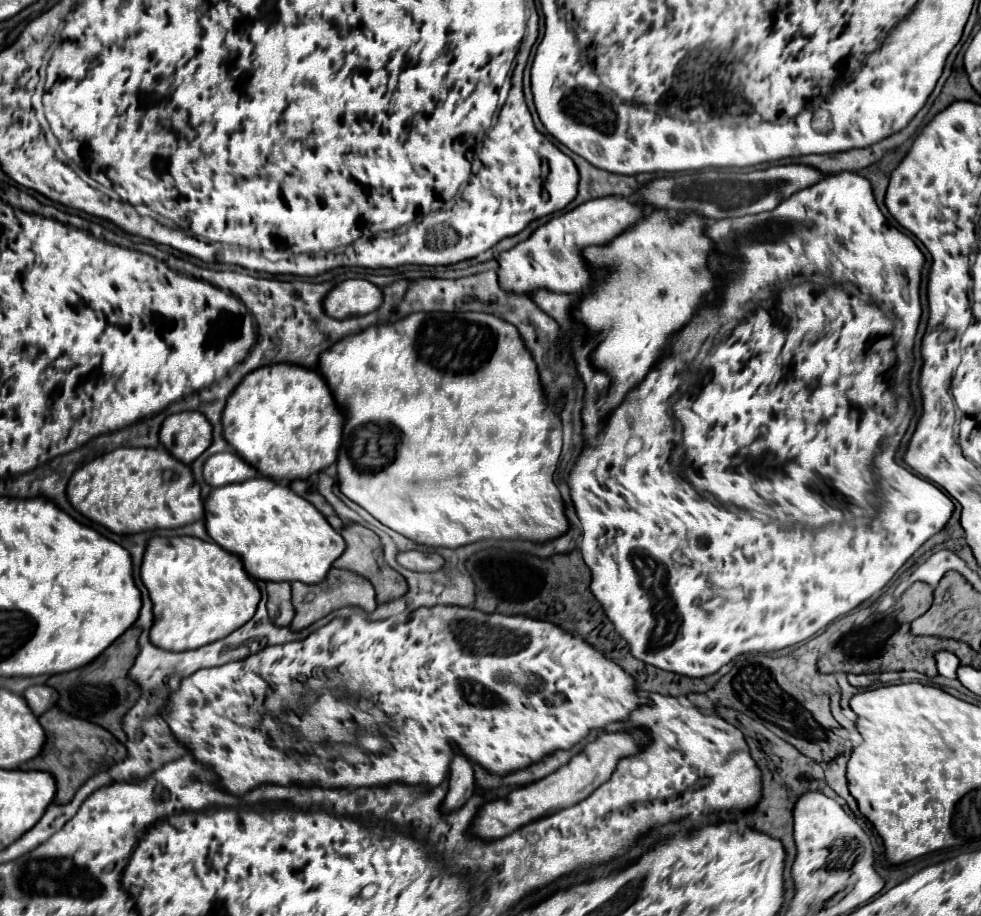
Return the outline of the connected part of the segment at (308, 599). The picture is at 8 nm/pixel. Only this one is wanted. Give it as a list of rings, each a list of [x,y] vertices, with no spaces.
[[[332,568],[328,572],[328,576],[318,584],[302,584],[302,582],[292,584],[292,604],[296,610],[296,616],[290,624],[290,628],[294,628],[294,630],[302,630],[306,626],[310,626],[312,622],[324,618],[332,610],[338,610],[344,606],[360,606],[366,612],[372,612],[378,606],[376,592],[374,592],[372,584],[368,580],[364,580],[364,576],[348,572],[348,570],[336,570],[336,568]]]

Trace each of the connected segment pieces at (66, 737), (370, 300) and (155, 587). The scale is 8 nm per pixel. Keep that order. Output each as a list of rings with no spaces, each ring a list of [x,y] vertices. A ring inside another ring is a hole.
[[[58,706],[44,712],[38,720],[46,732],[46,744],[36,758],[22,764],[20,768],[22,770],[44,770],[54,776],[54,780],[56,780],[54,804],[68,804],[72,800],[72,796],[76,794],[76,790],[90,776],[104,772],[106,768],[110,768],[110,764],[116,764],[126,758],[126,748],[108,730],[104,730],[102,726],[92,724],[88,720],[74,718],[66,712],[62,712]]]
[[[344,280],[324,298],[324,312],[332,318],[362,316],[382,304],[382,290],[368,280]]]
[[[154,536],[142,558],[140,580],[152,600],[152,642],[164,650],[194,650],[226,638],[254,616],[260,602],[260,590],[238,556],[190,536]]]

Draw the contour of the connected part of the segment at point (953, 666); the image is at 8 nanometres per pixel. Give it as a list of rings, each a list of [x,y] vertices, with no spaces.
[[[938,652],[936,654],[936,666],[938,672],[946,678],[956,678],[956,670],[960,666],[960,660],[952,652]]]

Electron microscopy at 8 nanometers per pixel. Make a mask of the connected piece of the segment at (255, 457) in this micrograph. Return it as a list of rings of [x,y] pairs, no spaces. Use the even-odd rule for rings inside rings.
[[[270,364],[268,368],[258,368],[244,376],[236,386],[236,392],[228,396],[226,408],[222,412],[222,436],[234,448],[238,456],[244,456],[252,468],[276,478],[276,480],[304,480],[312,474],[328,468],[336,462],[338,446],[342,440],[344,414],[340,412],[328,384],[320,372],[310,368],[300,368],[296,364]]]

